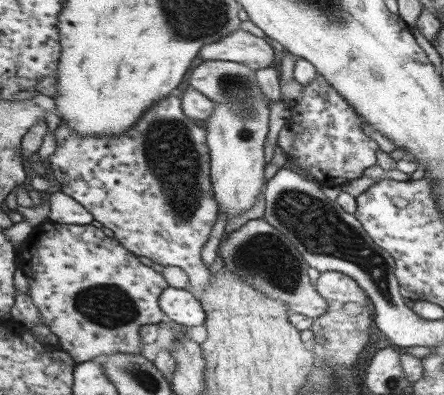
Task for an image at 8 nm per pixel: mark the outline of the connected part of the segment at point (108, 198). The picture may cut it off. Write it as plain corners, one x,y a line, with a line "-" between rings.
169,95
167,98
161,99
160,103
156,102
156,107
152,107
152,111
148,111
148,115
144,115
144,119
140,118
140,123
136,122
134,126
126,130
122,135
117,136
89,136
80,135
76,130
73,130
66,122
61,122
58,129
55,131
55,138
57,141
57,148
54,154
50,156
45,163
49,176
51,176
56,183
60,184
61,190
74,197
79,201
91,214
96,221
99,221
114,232
115,238
123,244
125,248
128,248
131,252
134,252
137,256
148,257
152,261
163,265
176,265
188,274
190,279
190,285
193,292
199,295
202,290
206,290
206,286
210,284
210,271
202,259
200,259
200,251
204,247
204,243
210,239
210,233
212,233
212,227
216,223
216,215
218,215
218,204
214,197
212,187
210,187
210,156
211,151
207,143
208,131
202,129
196,125
196,121
189,118
184,113
183,107
180,107
180,99
176,95

